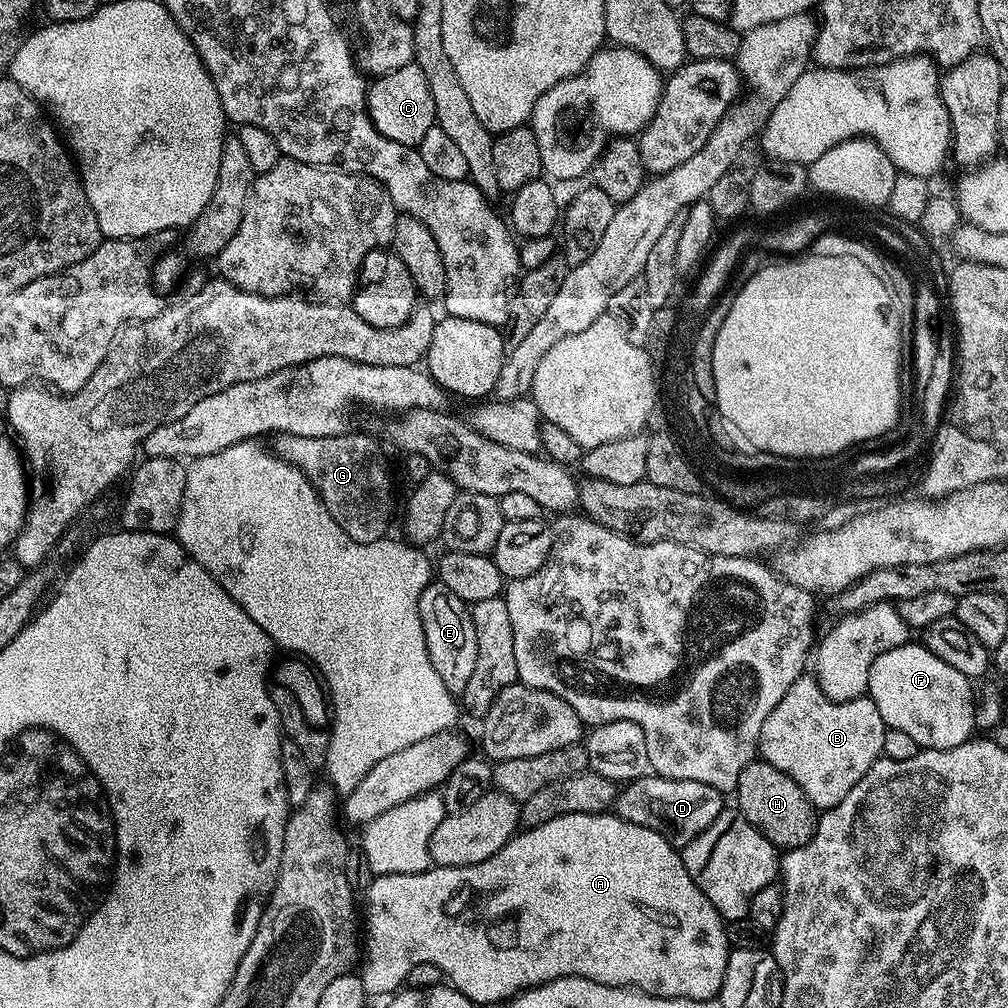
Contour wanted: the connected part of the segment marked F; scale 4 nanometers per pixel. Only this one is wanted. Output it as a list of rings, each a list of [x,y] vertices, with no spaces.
[[[909,642],[886,650],[876,657],[874,666],[870,666],[867,695],[874,702],[874,706],[878,706],[878,714],[884,719],[887,727],[910,734],[910,738],[914,738],[914,742],[918,742],[921,749],[946,750],[962,746],[973,739],[976,728],[976,704],[974,692],[972,696],[972,684],[973,681],[958,670],[954,670],[954,666],[946,666],[942,658],[930,654],[930,650],[925,648],[923,643]]]

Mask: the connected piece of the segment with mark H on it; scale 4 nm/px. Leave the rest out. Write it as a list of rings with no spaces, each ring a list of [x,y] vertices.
[[[762,759],[751,760],[738,774],[734,789],[735,807],[778,850],[802,846],[816,832],[818,809],[802,794],[802,786],[794,782],[778,766]]]

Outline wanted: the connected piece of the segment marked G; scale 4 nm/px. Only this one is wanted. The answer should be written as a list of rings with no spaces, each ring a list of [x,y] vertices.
[[[347,431],[342,436],[275,437],[275,451],[287,459],[316,487],[324,499],[324,510],[354,542],[369,544],[385,539],[388,523],[392,520],[392,476],[384,465],[380,448],[368,436],[354,436]]]

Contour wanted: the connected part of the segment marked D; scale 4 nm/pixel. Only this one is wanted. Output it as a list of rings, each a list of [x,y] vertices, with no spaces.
[[[645,774],[625,783],[617,791],[614,812],[626,822],[634,822],[638,826],[661,832],[671,844],[683,846],[702,834],[702,830],[706,830],[710,822],[714,822],[714,818],[725,811],[724,800],[725,793],[714,786],[706,786],[706,782],[667,780],[664,776]]]

